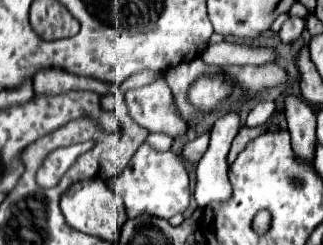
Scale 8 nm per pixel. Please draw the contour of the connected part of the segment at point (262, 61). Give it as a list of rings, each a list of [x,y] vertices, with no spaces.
[[[222,41],[218,45],[208,45],[206,51],[200,55],[204,63],[208,65],[266,65],[276,59],[276,53],[272,49],[252,49],[248,45],[234,45],[228,41]]]

